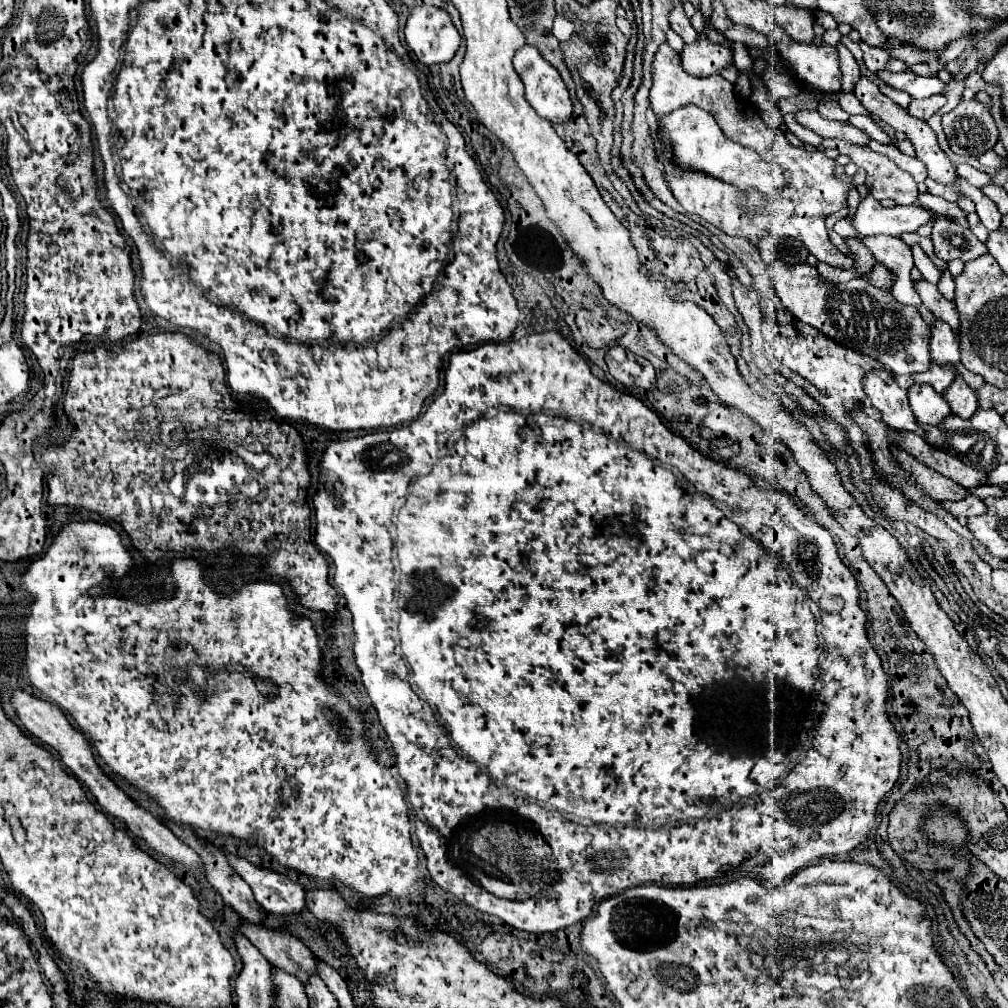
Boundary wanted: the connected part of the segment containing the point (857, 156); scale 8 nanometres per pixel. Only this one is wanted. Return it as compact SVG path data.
M822 139L822 145L838 149L840 155L848 155L854 165L866 169L866 187L870 187L870 193L878 201L889 198L912 205L918 199L918 187L912 175L898 169L888 157L840 139Z

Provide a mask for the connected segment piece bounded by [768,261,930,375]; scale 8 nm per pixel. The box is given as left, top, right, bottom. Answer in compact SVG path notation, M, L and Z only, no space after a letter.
M774 261L768 265L768 277L782 305L798 321L812 325L840 345L848 345L876 359L894 375L928 371L930 327L918 309L894 301L890 289L878 291L878 287L870 287L870 283L862 283L860 279L852 279L848 283L822 283L816 267L810 267L808 263L786 267L784 263Z

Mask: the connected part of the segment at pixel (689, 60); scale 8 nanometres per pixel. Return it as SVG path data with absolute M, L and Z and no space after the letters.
M698 33L698 39L694 43L684 45L680 57L684 71L694 77L718 75L722 73L722 69L732 65L732 51L722 45L710 43L702 33Z

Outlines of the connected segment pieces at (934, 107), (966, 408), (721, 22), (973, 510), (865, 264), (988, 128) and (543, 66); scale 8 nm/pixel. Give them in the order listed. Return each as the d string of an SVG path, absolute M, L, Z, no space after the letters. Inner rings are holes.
M934 95L930 99L912 99L910 107L908 107L908 113L922 119L922 121L928 121L938 109L942 109L946 105L946 97L944 95Z
M956 377L952 381L952 385L946 389L944 397L946 397L952 413L962 419L970 419L974 415L974 411L978 409L976 393L964 383L962 377Z
M716 3L716 5L712 7L710 23L712 23L712 27L718 29L718 31L728 31L730 27L734 27L734 23L724 15L724 7L722 7L720 3Z
M972 495L964 497L962 501L946 501L946 503L940 503L940 505L942 505L942 509L946 509L956 519L972 517L972 515L982 515L986 511L982 499L976 499Z
M846 239L846 243L848 243L848 247L852 249L852 253L856 255L856 261L858 261L858 271L866 271L866 269L870 269L876 261L874 261L874 257L872 257L872 253L858 241L858 239Z
M976 99L962 101L956 109L942 115L942 127L956 155L980 157L998 141L998 131L988 107Z
M524 45L516 51L514 55L514 69L518 71L524 87L526 87L526 101L536 109L538 115L554 121L554 123L562 123L572 115L572 103L568 97L568 89L562 81L562 77L558 75L558 71L540 55L540 51L532 45Z

